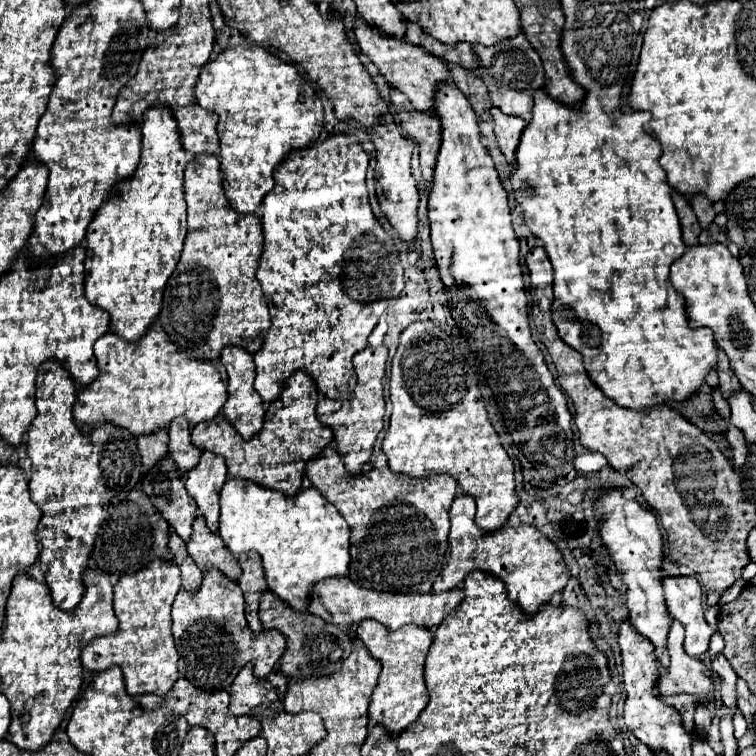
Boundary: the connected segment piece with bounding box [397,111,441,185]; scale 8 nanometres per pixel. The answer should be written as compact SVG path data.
M403 111L397 115L399 127L405 135L415 139L421 147L421 173L427 185L433 183L433 171L441 147L441 123L433 115L419 111Z

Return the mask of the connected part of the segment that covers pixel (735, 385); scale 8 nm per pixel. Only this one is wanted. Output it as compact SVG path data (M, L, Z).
M719 349L719 369L717 369L717 373L719 373L719 389L721 389L723 399L727 399L731 393L743 389L741 383L737 381L737 377L733 375L731 367L729 367L727 355L725 355L721 349Z

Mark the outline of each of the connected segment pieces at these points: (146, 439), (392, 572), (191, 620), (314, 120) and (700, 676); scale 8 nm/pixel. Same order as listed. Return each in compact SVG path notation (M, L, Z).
M159 427L147 435L137 437L137 447L141 453L143 465L153 467L153 463L157 463L157 459L161 459L167 453L167 443L169 443L167 427Z
M325 449L317 457L309 459L305 475L311 479L313 487L335 503L351 527L353 561L349 567L349 579L363 587L397 593L431 591L447 553L449 507L457 493L457 481L453 481L451 475L413 479L393 473L389 467L367 467L353 475L345 469L337 451Z
M219 569L203 571L203 583L195 593L181 589L173 603L173 639L179 651L179 673L203 691L229 689L245 663L255 665L255 675L265 679L285 653L285 637L277 629L253 633L245 619L245 599L235 581Z
M239 43L229 49L223 49L215 59L209 59L201 69L195 95L201 107L213 109L219 115L217 133L221 141L221 177L223 189L237 213L255 213L267 195L273 189L273 169L285 159L285 155L295 147L305 147L311 141L319 139L323 129L323 105L309 83L299 75L295 65L281 61L259 45Z
M673 621L669 631L667 649L671 655L671 671L661 675L659 691L661 695L679 695L687 693L697 697L697 703L715 701L715 685L711 679L709 665L693 659L683 649L683 627Z

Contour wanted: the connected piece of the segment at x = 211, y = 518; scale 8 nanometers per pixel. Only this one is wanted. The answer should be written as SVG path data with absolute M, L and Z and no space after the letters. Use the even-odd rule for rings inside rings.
M203 451L199 463L187 473L187 491L197 501L207 527L217 533L219 525L219 491L227 481L225 459Z

